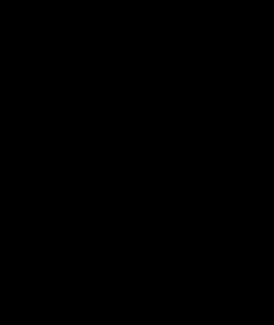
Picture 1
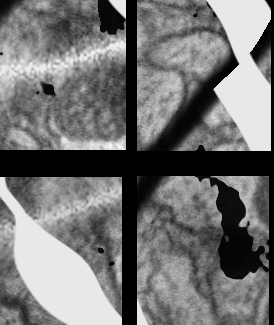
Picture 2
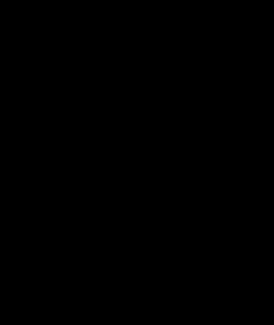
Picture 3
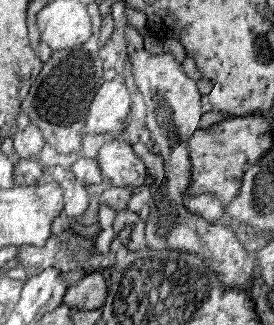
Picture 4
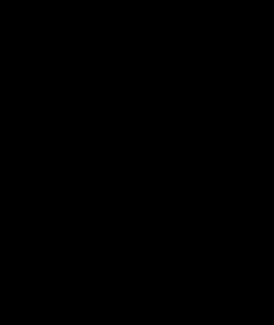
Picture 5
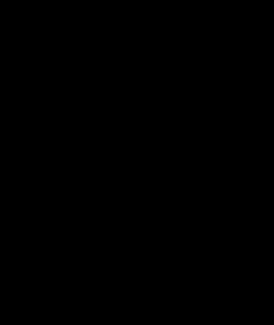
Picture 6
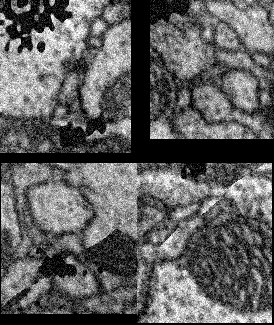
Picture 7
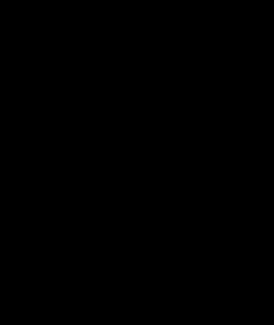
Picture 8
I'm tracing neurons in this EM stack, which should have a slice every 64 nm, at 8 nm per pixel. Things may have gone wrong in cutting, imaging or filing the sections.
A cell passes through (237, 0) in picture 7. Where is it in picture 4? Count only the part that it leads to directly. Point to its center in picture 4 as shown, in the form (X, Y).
(86, 171)

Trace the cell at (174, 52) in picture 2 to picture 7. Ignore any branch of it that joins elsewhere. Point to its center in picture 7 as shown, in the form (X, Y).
(59, 209)

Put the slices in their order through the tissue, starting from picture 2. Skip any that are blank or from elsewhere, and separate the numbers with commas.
2, 4, 7

